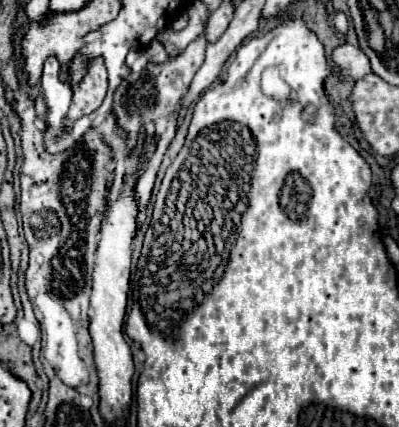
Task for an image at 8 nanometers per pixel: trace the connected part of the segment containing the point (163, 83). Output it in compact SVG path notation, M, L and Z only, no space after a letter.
M199 36L177 58L169 58L161 64L149 62L141 72L131 72L129 78L125 78L125 82L121 82L121 86L115 90L113 114L117 118L117 124L125 130L125 144L129 150L137 148L139 134L145 128L145 120L155 122L159 118L169 118L177 110L195 72L201 68L205 60L205 48L207 48L207 42L203 36Z

